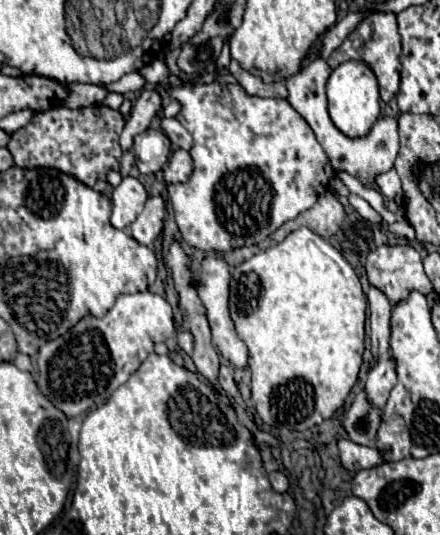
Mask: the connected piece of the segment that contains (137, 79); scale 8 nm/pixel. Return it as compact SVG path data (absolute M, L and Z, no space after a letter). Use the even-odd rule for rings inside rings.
M131 72L129 76L123 76L119 82L111 84L111 86L105 86L109 92L137 92L137 90L143 90L145 88L145 78L139 74L139 72Z

